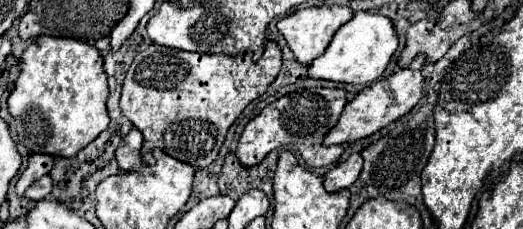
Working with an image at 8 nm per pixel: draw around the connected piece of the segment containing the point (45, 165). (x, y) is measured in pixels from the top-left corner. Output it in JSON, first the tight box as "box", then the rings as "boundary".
{"box":[16,153,54,195],"boundary":[[[32,153],[28,159],[28,167],[24,169],[24,173],[20,175],[18,183],[16,183],[16,193],[24,195],[24,191],[42,175],[50,173],[54,165],[54,157],[52,155],[44,155],[44,153]]]}

